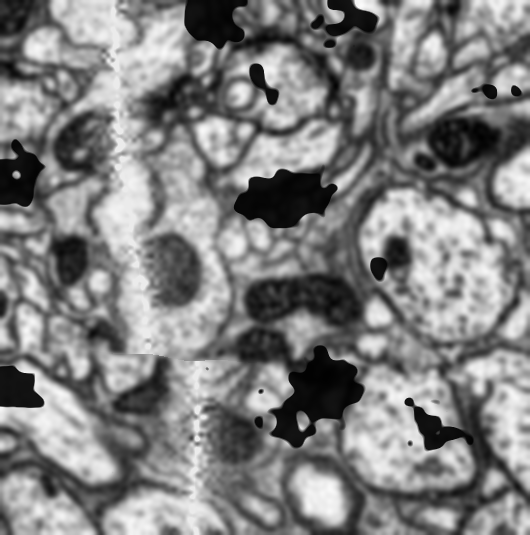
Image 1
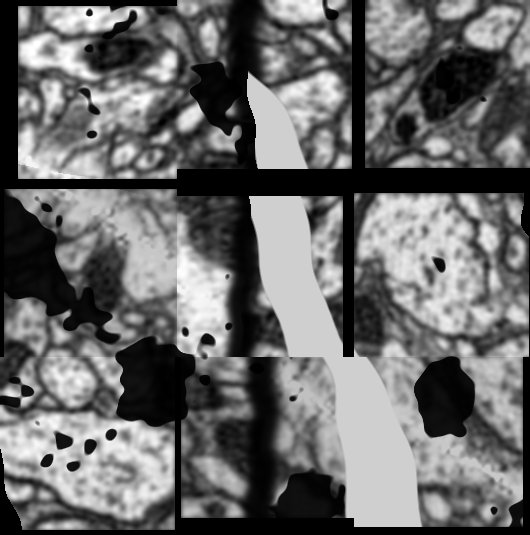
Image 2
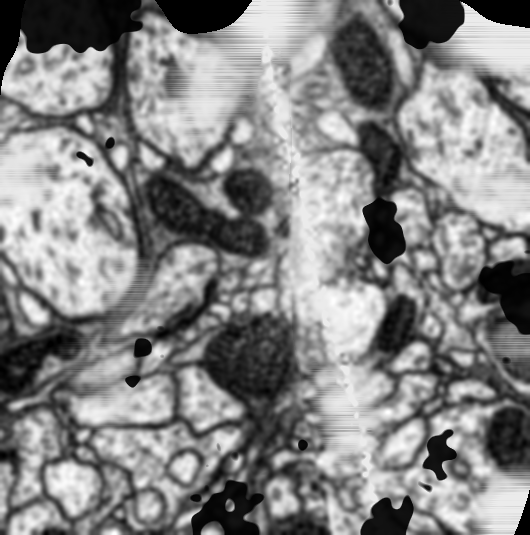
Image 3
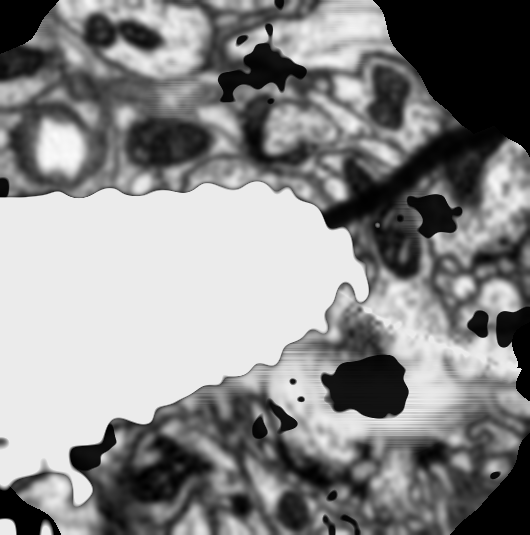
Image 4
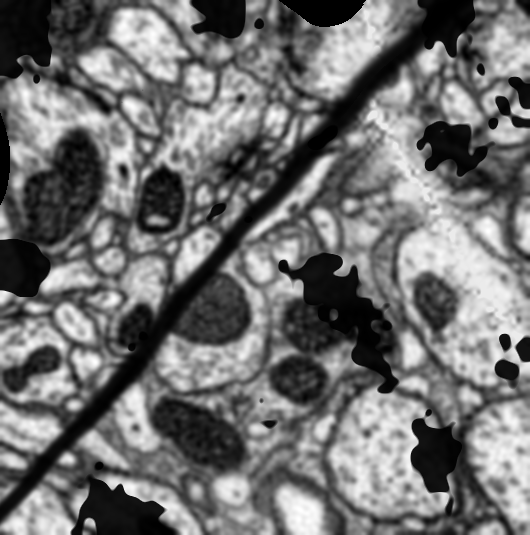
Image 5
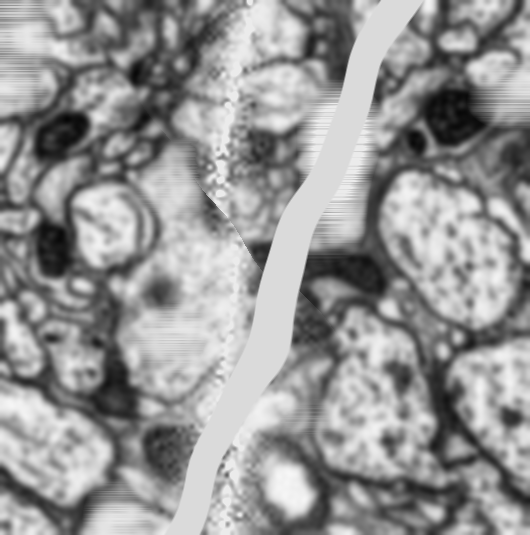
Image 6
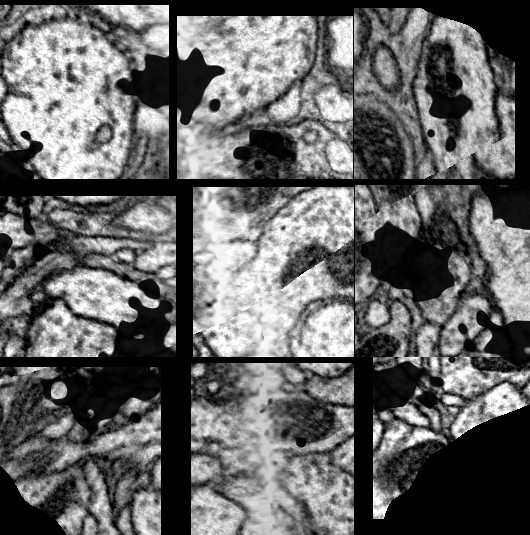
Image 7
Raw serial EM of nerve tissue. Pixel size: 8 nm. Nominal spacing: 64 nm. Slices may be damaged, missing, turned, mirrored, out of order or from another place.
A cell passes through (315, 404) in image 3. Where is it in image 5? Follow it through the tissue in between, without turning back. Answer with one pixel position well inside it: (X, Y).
(203, 196)

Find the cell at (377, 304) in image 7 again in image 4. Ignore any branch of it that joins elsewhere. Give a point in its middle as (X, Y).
(335, 188)

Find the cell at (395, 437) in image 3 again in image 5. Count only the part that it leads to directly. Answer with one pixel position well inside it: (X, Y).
(104, 232)

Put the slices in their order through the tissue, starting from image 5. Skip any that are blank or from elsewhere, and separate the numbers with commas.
5, 4, 1, 7, 6, 2, 3

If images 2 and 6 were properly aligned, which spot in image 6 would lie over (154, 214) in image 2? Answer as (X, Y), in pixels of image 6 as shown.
(140, 195)

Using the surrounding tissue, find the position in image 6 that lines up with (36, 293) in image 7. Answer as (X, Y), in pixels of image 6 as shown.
(316, 51)

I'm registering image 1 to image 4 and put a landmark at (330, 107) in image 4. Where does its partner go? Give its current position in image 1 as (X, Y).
(28, 340)

